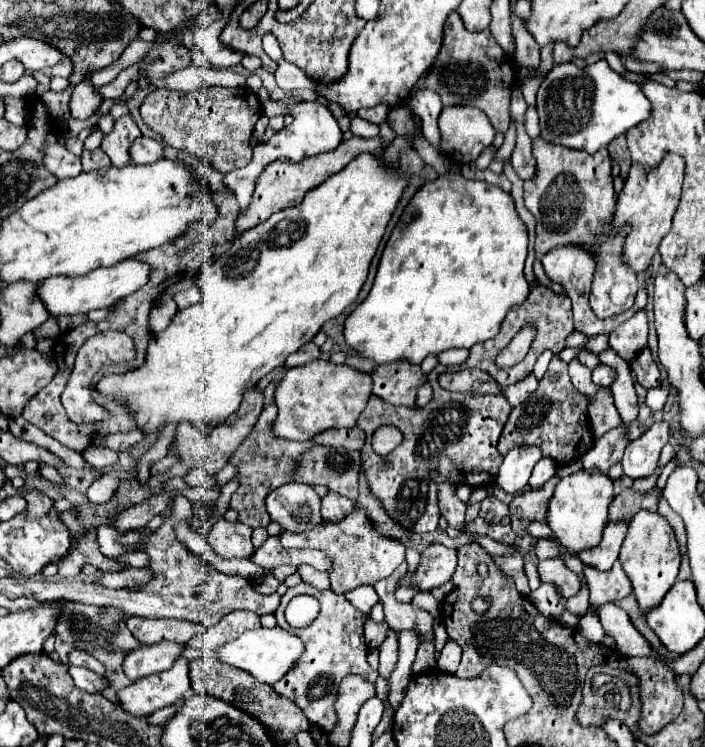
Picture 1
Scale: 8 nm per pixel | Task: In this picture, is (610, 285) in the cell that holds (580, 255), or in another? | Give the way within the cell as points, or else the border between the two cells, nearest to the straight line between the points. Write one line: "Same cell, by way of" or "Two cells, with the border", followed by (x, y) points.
Two cells, with the border (565, 244), (582, 243), (592, 248), (597, 254), (598, 267), (594, 276), (593, 287), (591, 287), (591, 294)

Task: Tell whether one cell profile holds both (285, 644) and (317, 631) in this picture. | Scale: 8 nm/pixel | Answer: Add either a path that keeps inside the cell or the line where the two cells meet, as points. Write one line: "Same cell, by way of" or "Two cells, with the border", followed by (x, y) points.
Two cells, with the border (301, 659), (302, 656), (305, 654), (305, 646), (304, 642), (302, 642), (302, 639), (298, 638), (296, 635), (290, 634), (281, 626), (278, 626)

